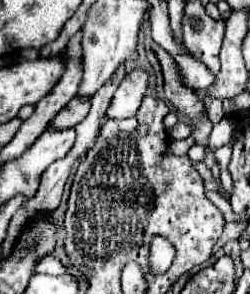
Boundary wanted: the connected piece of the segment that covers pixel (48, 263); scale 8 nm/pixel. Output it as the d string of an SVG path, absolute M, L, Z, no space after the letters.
M52 255L42 257L42 259L38 261L38 265L36 265L36 273L46 273L46 275L62 275L64 271L66 271L66 267L64 267L58 259L54 259Z

